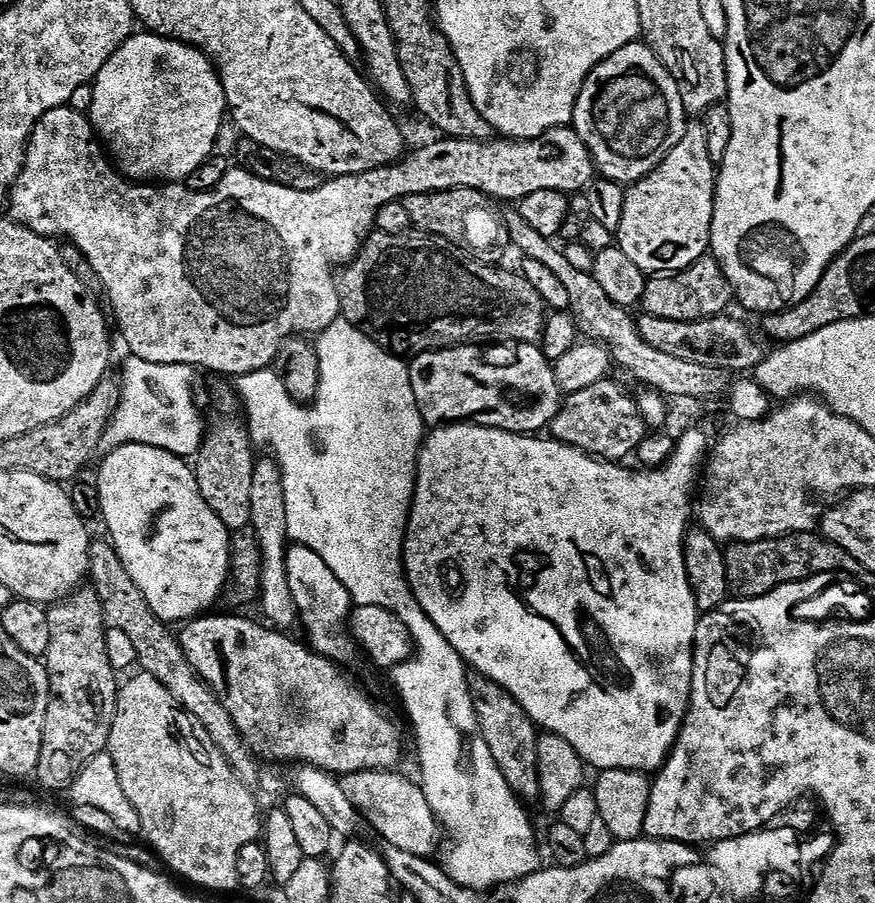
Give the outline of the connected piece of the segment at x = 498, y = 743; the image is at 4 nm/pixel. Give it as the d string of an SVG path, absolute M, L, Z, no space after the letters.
M476 674L471 677L470 687L476 717L480 723L480 736L490 746L490 754L494 754L494 762L498 762L498 770L502 770L502 778L510 786L510 790L521 801L539 801L540 794L540 755L536 749L538 729L532 719L518 706L518 702L502 686L498 686L485 676Z

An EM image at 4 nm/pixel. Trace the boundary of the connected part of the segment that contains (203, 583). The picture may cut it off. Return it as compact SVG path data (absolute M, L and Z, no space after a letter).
M124 444L121 448L109 451L107 455L108 457L105 458L104 465L100 468L100 477L95 477L94 483L100 495L102 524L108 527L107 539L112 547L116 549L118 558L122 558L122 566L126 566L126 570L130 570L130 578L134 578L134 582L138 582L138 590L142 590L146 602L150 602L150 610L154 610L156 617L164 621L165 624L176 626L181 622L195 620L196 617L205 615L211 609L208 607L220 595L221 599L229 587L232 537L226 525L223 524L222 519L218 518L218 514L214 514L210 506L206 504L206 499L202 496L202 490L199 489L196 481L196 473L190 467L189 461L170 454L161 448L146 446L145 444Z

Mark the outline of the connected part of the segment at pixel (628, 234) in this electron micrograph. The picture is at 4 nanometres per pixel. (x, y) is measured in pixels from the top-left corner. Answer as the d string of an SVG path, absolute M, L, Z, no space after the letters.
M689 123L682 142L648 176L625 191L618 247L647 274L688 271L710 252L717 175L717 165L706 150L703 123Z

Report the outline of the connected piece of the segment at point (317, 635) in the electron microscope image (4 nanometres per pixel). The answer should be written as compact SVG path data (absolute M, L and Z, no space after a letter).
M292 544L285 551L284 565L286 578L290 582L290 594L294 594L298 620L301 625L304 623L304 628L308 631L307 639L311 647L329 660L343 662L350 659L358 652L358 648L350 635L350 617L354 605L346 586L342 586L342 582L334 578L334 570L330 570L330 566L326 566L326 562L322 562L322 558L314 554L314 550L301 544Z

